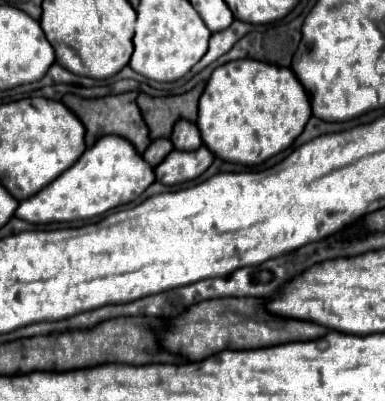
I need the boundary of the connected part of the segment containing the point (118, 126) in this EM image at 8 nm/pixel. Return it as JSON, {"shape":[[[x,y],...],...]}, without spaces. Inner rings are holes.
{"shape":[[[127,92],[127,94],[119,94],[119,96],[103,96],[103,98],[91,98],[91,100],[85,100],[81,96],[75,96],[75,94],[67,94],[63,96],[63,104],[83,122],[85,126],[85,144],[87,146],[93,146],[93,142],[101,136],[107,136],[107,134],[117,134],[117,136],[123,136],[125,140],[129,140],[135,150],[139,154],[143,154],[149,146],[149,128],[147,124],[143,122],[141,118],[141,112],[137,108],[135,102],[135,96],[137,92]]]}

